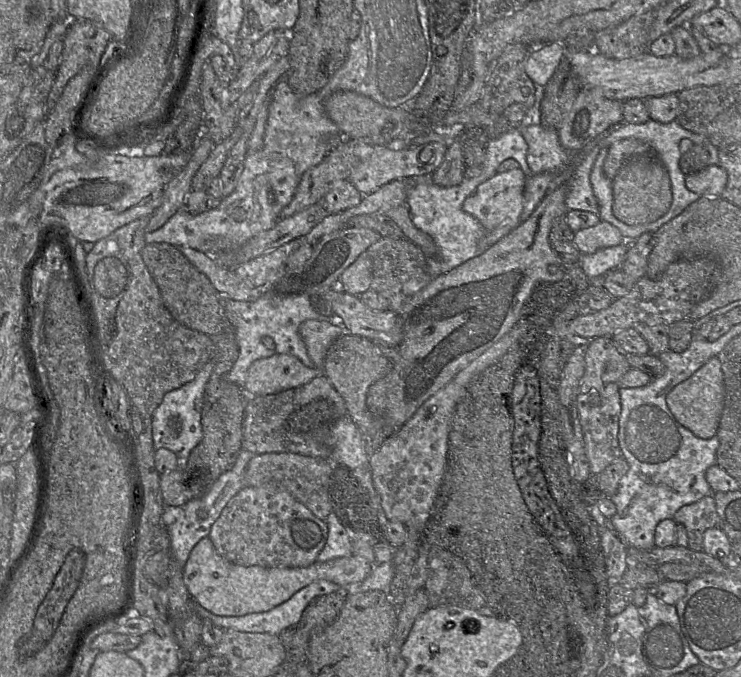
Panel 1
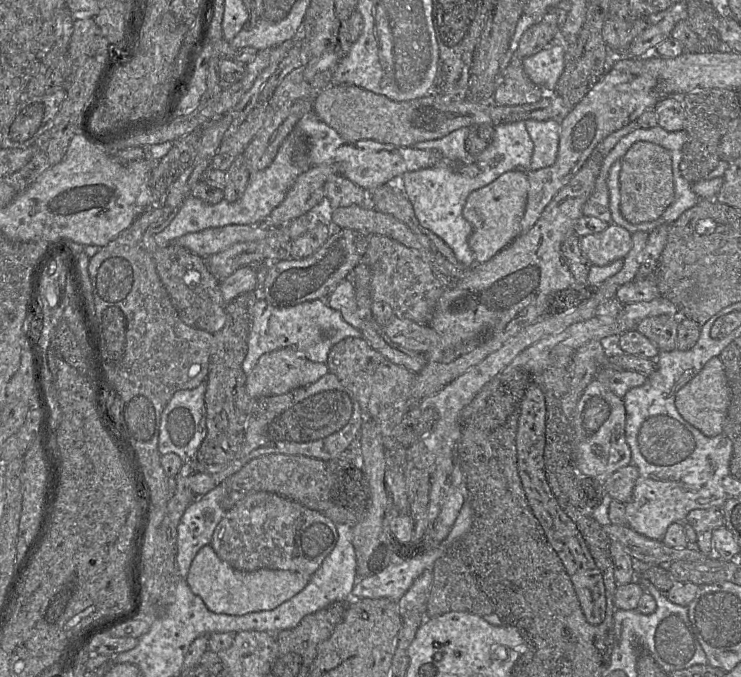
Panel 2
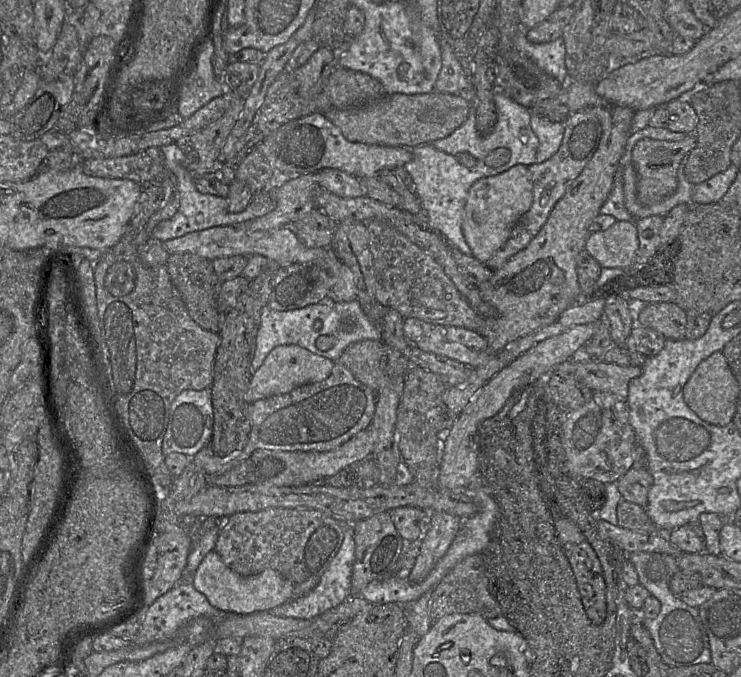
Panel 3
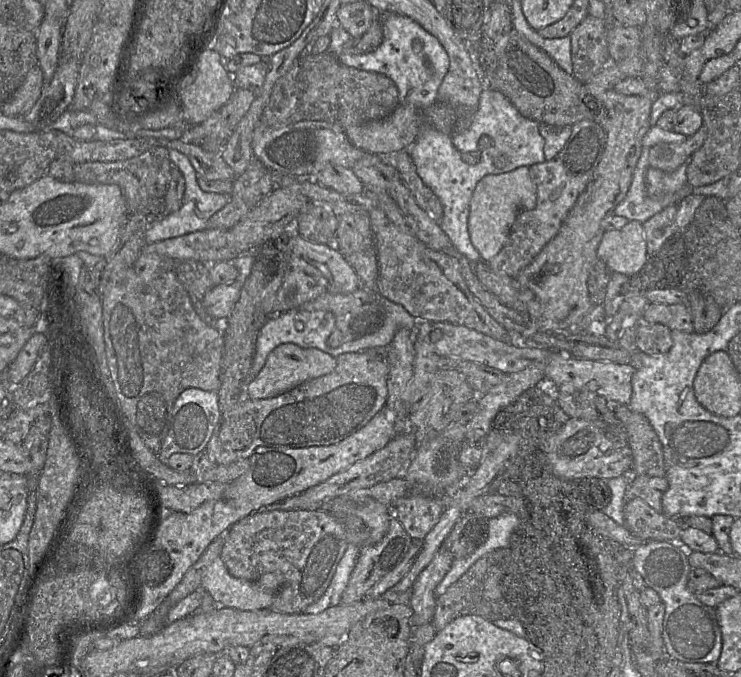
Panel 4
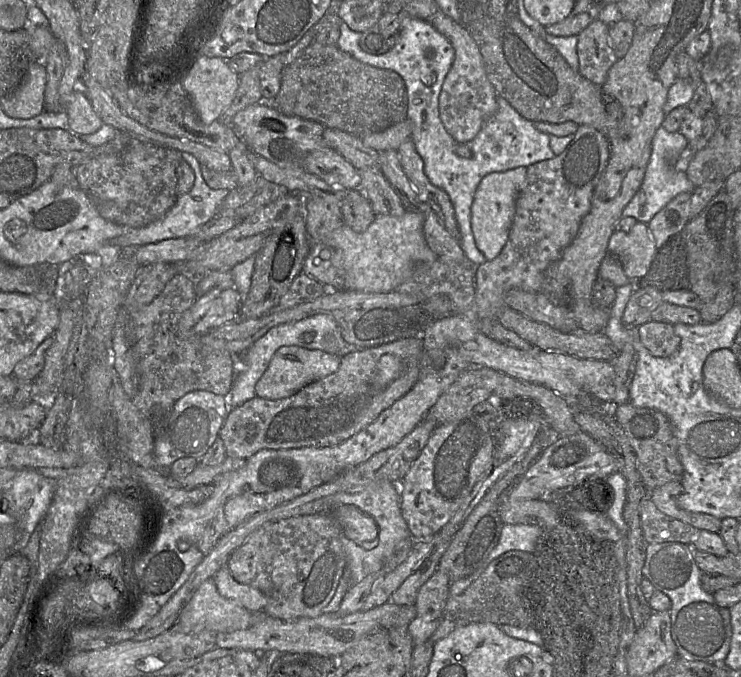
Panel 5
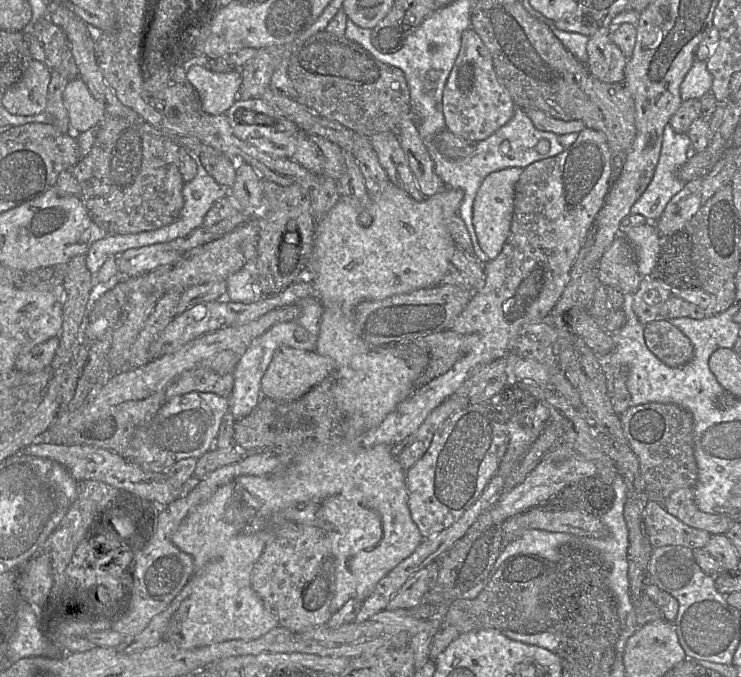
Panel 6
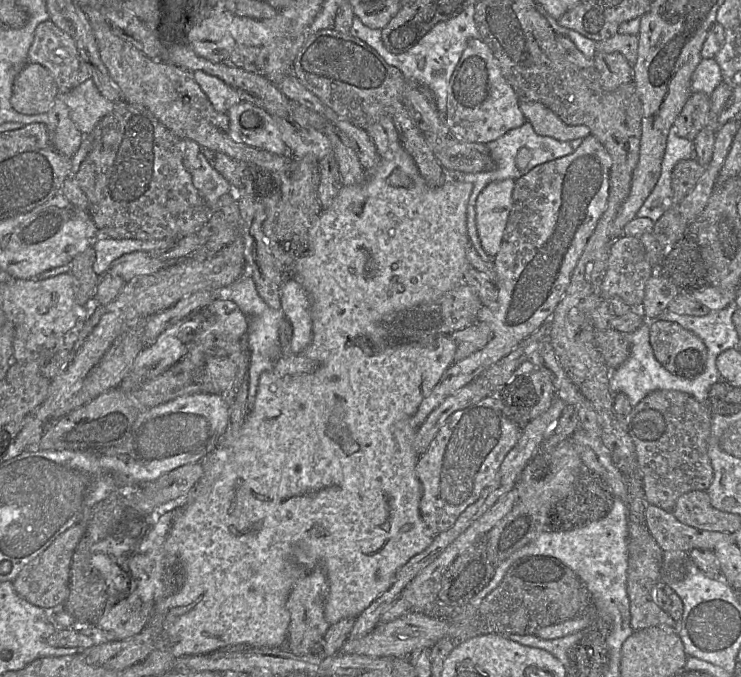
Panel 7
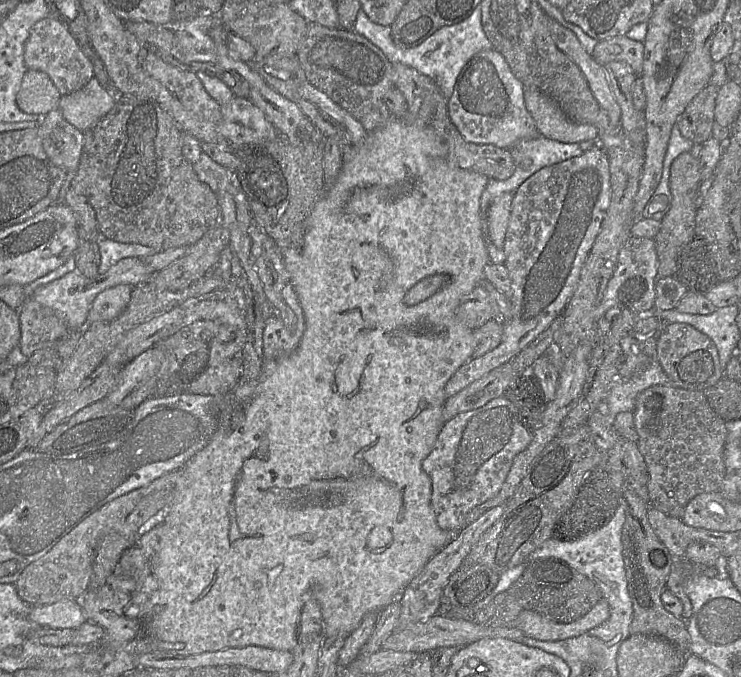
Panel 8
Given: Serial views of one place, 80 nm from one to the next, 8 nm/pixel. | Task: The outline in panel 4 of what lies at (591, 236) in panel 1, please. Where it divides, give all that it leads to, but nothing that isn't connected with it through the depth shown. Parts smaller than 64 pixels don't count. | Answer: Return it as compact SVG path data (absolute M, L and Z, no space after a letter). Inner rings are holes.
M629 221L620 229L605 231L597 255L610 272L619 272L628 277L637 273L648 259L642 223Z

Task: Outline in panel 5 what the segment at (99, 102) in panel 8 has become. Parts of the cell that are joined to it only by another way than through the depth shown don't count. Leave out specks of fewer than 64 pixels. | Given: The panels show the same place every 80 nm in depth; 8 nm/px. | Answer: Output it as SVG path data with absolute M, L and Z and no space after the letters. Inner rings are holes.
M79 87L69 96L66 112L71 134L75 136L92 134L103 124L93 110L86 93Z

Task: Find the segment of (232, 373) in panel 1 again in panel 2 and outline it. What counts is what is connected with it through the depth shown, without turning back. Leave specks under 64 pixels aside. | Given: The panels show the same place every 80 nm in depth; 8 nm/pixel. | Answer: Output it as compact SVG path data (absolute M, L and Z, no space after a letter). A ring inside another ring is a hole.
M263 297L258 298L252 307L248 352L242 369L246 375L250 374L263 355L283 348L292 348L310 361L327 364L328 355L333 346L349 337L363 337L363 335L360 330L348 324L339 311L332 309L326 299L278 308L269 304Z

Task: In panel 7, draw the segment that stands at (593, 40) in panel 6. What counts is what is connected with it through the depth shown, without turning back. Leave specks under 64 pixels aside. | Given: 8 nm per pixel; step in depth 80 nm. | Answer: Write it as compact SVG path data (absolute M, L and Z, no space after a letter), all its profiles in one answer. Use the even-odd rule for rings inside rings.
M596 50L592 59L600 74L604 91L614 91L632 81L632 66L621 53L604 53Z

